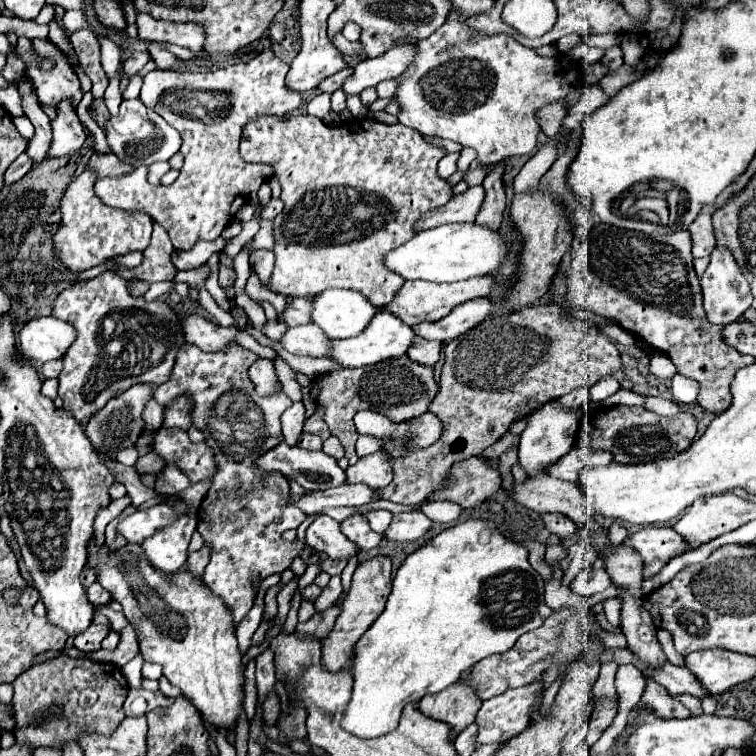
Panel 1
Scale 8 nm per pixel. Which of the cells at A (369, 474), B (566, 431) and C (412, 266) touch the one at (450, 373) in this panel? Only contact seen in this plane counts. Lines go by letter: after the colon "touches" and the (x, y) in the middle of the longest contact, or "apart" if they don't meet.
A: touches (392, 478)
B: touches (541, 406)
C: apart

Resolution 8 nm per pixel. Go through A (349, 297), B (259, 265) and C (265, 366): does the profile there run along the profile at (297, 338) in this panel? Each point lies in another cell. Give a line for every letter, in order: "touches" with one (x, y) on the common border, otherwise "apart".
A: touches (322, 330)
B: apart
C: apart

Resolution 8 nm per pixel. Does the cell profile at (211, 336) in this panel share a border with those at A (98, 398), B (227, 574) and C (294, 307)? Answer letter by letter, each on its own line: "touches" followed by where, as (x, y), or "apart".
A: touches (182, 330)
B: touches (209, 351)
C: apart

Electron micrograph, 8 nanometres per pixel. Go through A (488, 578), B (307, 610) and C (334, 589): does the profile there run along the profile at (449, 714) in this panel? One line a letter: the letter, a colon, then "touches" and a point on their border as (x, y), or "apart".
A: touches (441, 690)
B: apart
C: apart

